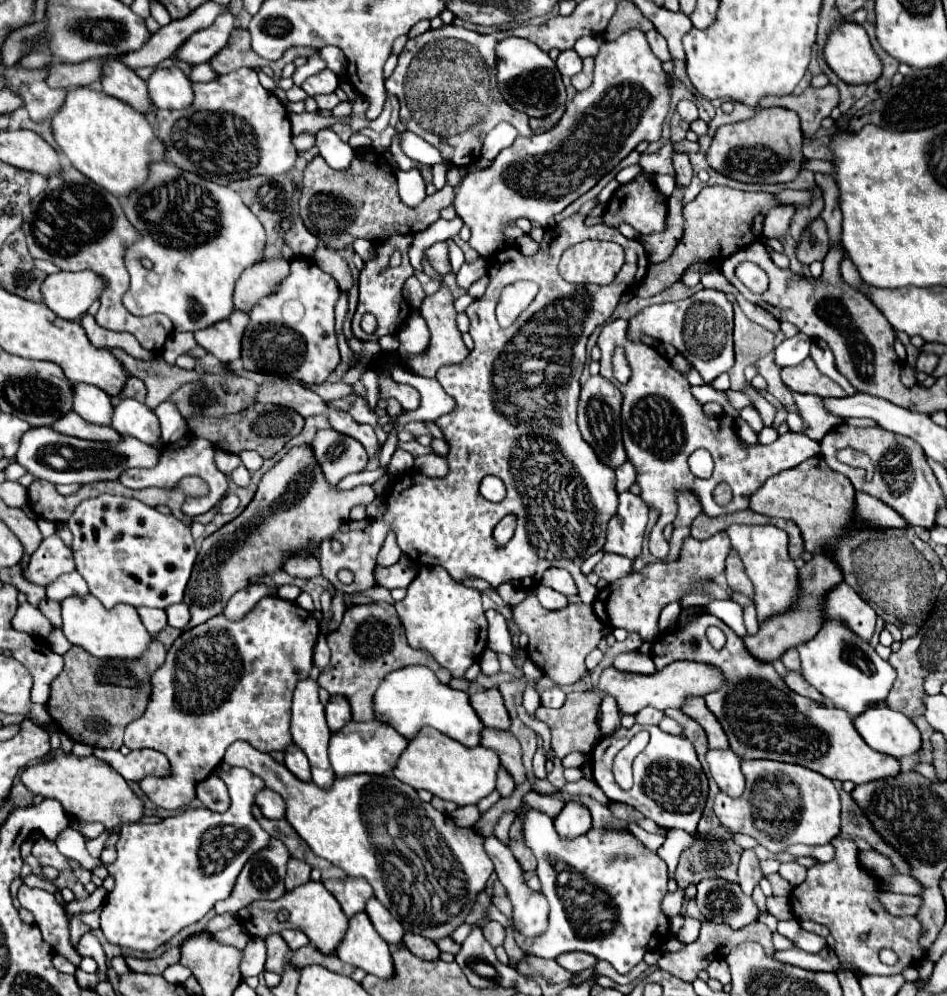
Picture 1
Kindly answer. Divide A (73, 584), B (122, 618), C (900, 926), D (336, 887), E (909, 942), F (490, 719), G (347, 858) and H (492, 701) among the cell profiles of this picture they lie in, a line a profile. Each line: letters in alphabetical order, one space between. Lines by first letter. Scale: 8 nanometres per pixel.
A
B
C E
D
F H
G

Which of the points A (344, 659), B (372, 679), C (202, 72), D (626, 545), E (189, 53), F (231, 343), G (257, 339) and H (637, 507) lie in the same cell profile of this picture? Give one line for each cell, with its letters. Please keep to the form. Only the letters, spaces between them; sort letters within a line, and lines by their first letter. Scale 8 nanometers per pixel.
A B
C
D H
E
F
G

